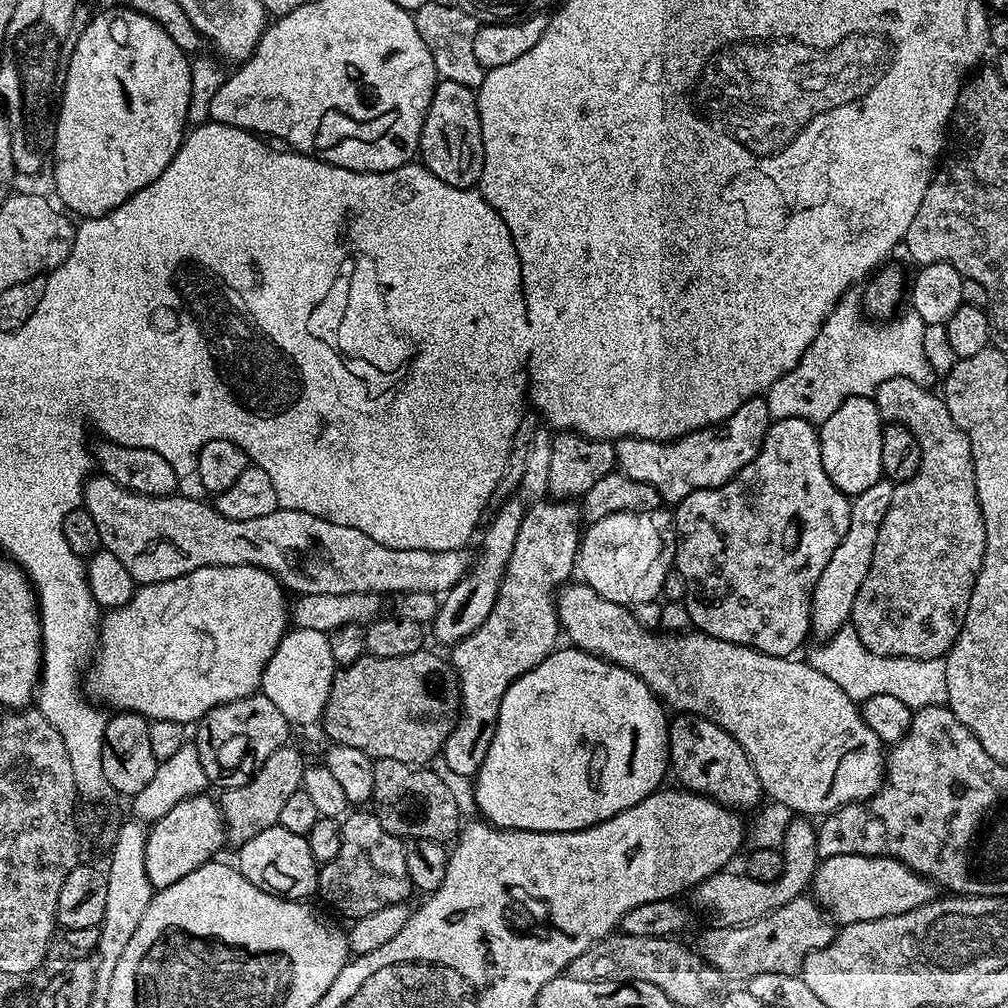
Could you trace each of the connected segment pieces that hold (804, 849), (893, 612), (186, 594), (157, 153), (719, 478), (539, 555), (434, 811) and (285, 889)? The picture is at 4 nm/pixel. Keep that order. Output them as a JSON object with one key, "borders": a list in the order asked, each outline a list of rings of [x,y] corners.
{"borders":[[[[794,818],[790,821],[785,832],[782,853],[784,869],[781,876],[774,881],[756,881],[745,874],[728,876],[717,874],[706,878],[694,889],[696,904],[704,912],[713,916],[715,923],[720,926],[734,924],[749,924],[774,910],[778,906],[786,906],[794,898],[805,895],[809,891],[812,877],[816,875],[818,857],[816,854],[816,828],[807,819]]],[[[901,376],[886,378],[886,382],[882,382],[882,386],[876,388],[874,399],[876,409],[880,412],[881,421],[889,424],[900,424],[917,439],[918,446],[921,447],[921,464],[913,477],[896,484],[894,498],[890,498],[890,508],[886,510],[886,516],[882,518],[880,523],[878,542],[874,546],[874,558],[870,562],[870,571],[867,572],[866,578],[862,581],[862,587],[858,589],[858,598],[854,598],[854,610],[850,625],[857,631],[863,646],[873,651],[874,654],[905,656],[910,659],[943,658],[954,646],[958,634],[964,630],[966,610],[970,606],[970,594],[974,590],[974,582],[980,573],[982,558],[986,550],[986,526],[982,518],[978,490],[974,482],[974,458],[970,454],[970,438],[966,438],[966,434],[958,426],[958,422],[954,422],[954,418],[950,418],[950,410],[946,410],[943,395],[937,394],[933,389],[918,386],[918,382],[914,382],[910,378],[902,378]]],[[[249,564],[246,566],[202,566],[190,574],[182,574],[166,582],[139,585],[133,591],[130,602],[126,602],[121,608],[109,608],[103,613],[98,625],[98,647],[82,680],[83,691],[93,701],[101,705],[109,704],[112,710],[139,712],[141,716],[148,717],[149,721],[169,720],[170,722],[182,722],[189,726],[195,725],[218,705],[251,696],[260,688],[260,679],[266,670],[266,662],[270,662],[278,642],[290,628],[290,600],[287,600],[284,595],[286,595],[286,589],[281,584],[279,576],[266,571],[265,568]]],[[[113,6],[95,16],[96,13],[81,27],[80,37],[74,46],[74,54],[70,58],[64,93],[60,99],[60,112],[56,116],[56,140],[52,143],[50,153],[52,180],[56,183],[57,194],[60,195],[59,203],[69,213],[77,212],[77,217],[80,218],[105,216],[118,206],[122,206],[122,202],[126,202],[134,194],[150,186],[150,182],[154,182],[154,178],[158,178],[158,174],[162,174],[162,170],[166,170],[166,166],[170,166],[170,162],[178,154],[180,144],[186,135],[186,129],[190,124],[190,70],[192,66],[189,53],[182,51],[178,42],[174,42],[174,38],[170,38],[170,34],[166,34],[166,30],[158,26],[158,22],[146,18],[146,14],[138,14],[129,8]]],[[[767,399],[747,400],[742,402],[742,406],[738,406],[738,410],[734,410],[734,414],[722,423],[711,424],[709,428],[700,428],[697,432],[679,436],[677,440],[639,440],[633,436],[627,436],[625,440],[615,441],[616,468],[625,472],[630,478],[634,478],[634,482],[642,482],[653,488],[665,505],[675,506],[687,498],[691,492],[717,488],[726,481],[733,480],[758,454],[768,433],[769,423]]],[[[555,498],[527,505],[522,526],[518,526],[518,538],[514,538],[514,554],[510,554],[510,562],[500,576],[494,610],[474,634],[451,645],[451,671],[460,689],[462,711],[444,743],[442,763],[458,774],[472,778],[480,771],[486,754],[490,754],[502,694],[519,676],[545,660],[557,647],[556,639],[562,636],[556,598],[558,589],[577,567],[582,537],[582,512],[574,505]]],[[[393,759],[374,762],[372,812],[390,834],[403,840],[453,841],[462,826],[462,813],[435,769]]],[[[277,826],[262,830],[262,834],[254,834],[250,842],[239,845],[238,852],[240,873],[264,892],[283,896],[285,900],[304,902],[311,892],[313,895],[317,891],[320,873],[314,854],[310,854],[307,836],[290,834],[290,830]]]]}

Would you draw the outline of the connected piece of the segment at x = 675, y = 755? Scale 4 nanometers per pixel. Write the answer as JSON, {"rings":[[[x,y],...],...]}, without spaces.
{"rings":[[[687,714],[671,717],[668,725],[668,763],[671,775],[680,779],[677,780],[679,787],[689,792],[697,792],[699,796],[708,796],[725,808],[755,809],[761,803],[758,774],[754,774],[750,758],[746,758],[742,746],[734,742],[730,733],[706,718]]]}

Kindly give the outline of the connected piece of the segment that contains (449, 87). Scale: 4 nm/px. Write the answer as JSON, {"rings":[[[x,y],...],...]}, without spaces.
{"rings":[[[440,80],[437,83],[428,113],[422,126],[419,163],[430,170],[442,182],[455,188],[475,189],[480,182],[484,151],[482,150],[482,122],[478,118],[476,94],[462,82]]]}

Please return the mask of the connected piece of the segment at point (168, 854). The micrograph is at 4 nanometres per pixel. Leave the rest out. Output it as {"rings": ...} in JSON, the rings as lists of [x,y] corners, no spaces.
{"rings":[[[208,794],[191,796],[174,810],[162,814],[148,828],[146,838],[146,878],[150,878],[153,889],[159,890],[166,886],[174,886],[178,878],[186,878],[203,864],[209,863],[212,856],[220,847],[225,847],[226,833],[224,830],[224,816],[220,813],[220,805]]]}

